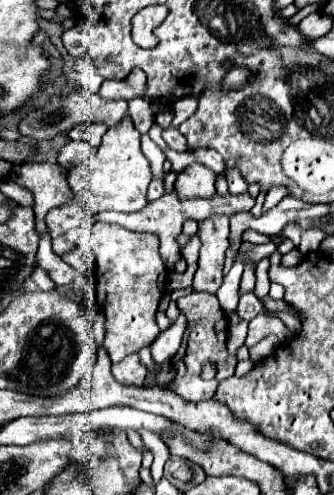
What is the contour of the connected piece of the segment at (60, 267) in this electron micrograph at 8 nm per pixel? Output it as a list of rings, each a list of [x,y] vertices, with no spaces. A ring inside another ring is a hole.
[[[47,231],[43,233],[43,237],[41,237],[41,241],[39,241],[37,265],[41,265],[41,267],[49,273],[49,277],[55,281],[57,287],[61,287],[61,285],[71,285],[71,283],[73,283],[75,269],[69,267],[61,257],[57,257],[57,255],[53,253]]]

